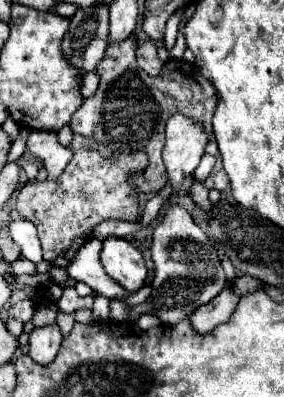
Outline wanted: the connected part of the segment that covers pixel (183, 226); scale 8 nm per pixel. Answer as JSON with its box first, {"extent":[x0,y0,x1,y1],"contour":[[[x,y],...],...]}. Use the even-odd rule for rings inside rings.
{"extent":[110,204,227,326],"contour":[[[177,204],[169,206],[163,220],[153,230],[153,262],[155,262],[155,280],[153,292],[147,302],[137,308],[127,308],[120,300],[110,301],[110,320],[112,322],[136,322],[141,314],[155,314],[165,326],[177,324],[181,318],[195,312],[199,306],[213,300],[225,286],[227,276],[219,264],[215,248],[207,244],[207,234],[193,222],[189,212]],[[183,258],[183,260],[175,260]]]}

